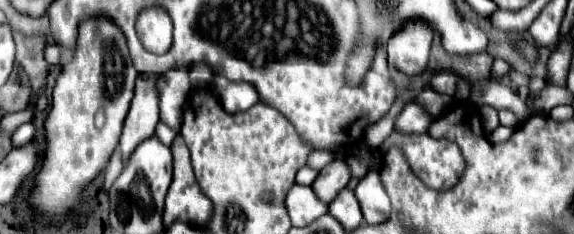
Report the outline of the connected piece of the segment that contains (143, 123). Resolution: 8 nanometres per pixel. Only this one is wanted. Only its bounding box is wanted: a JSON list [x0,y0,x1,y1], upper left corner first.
[120,74,160,160]

